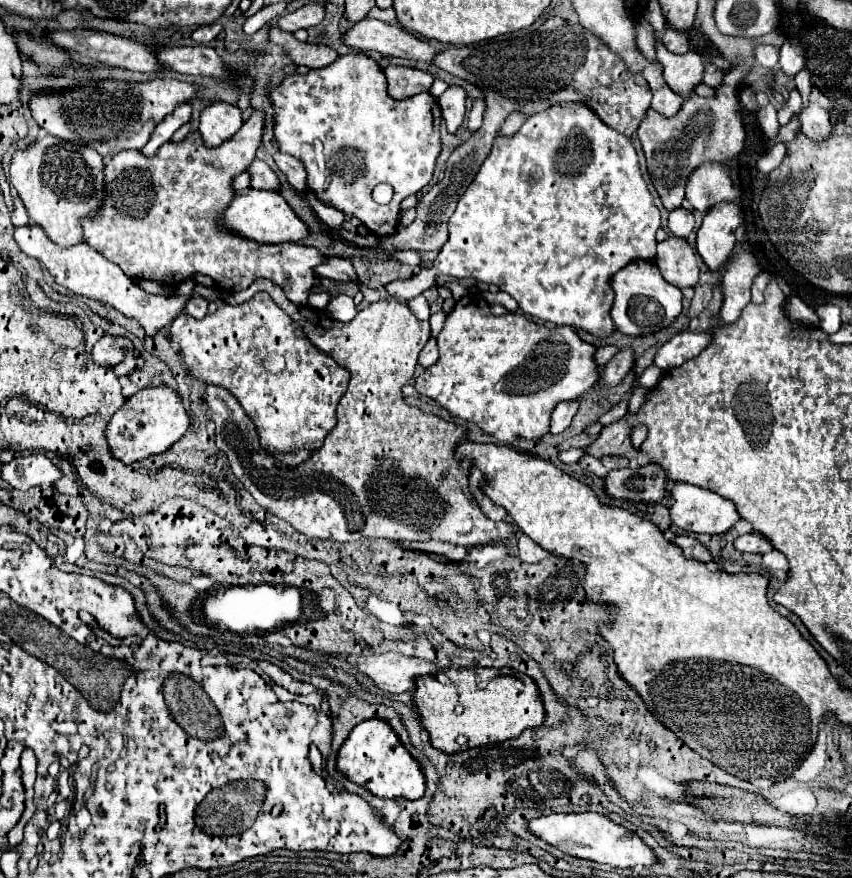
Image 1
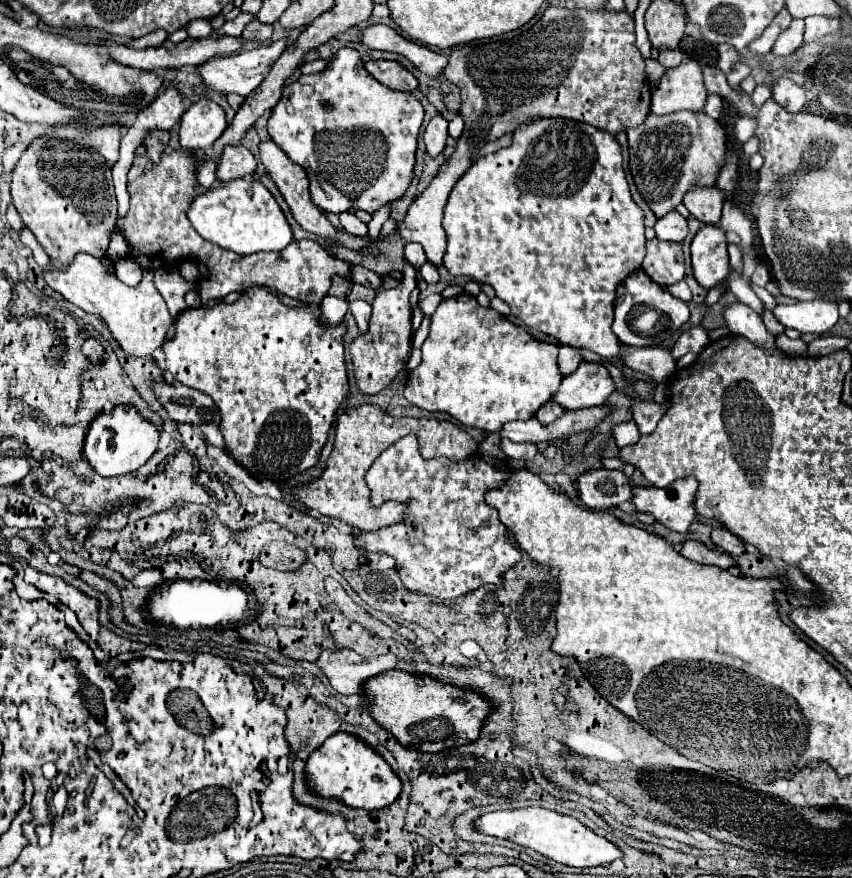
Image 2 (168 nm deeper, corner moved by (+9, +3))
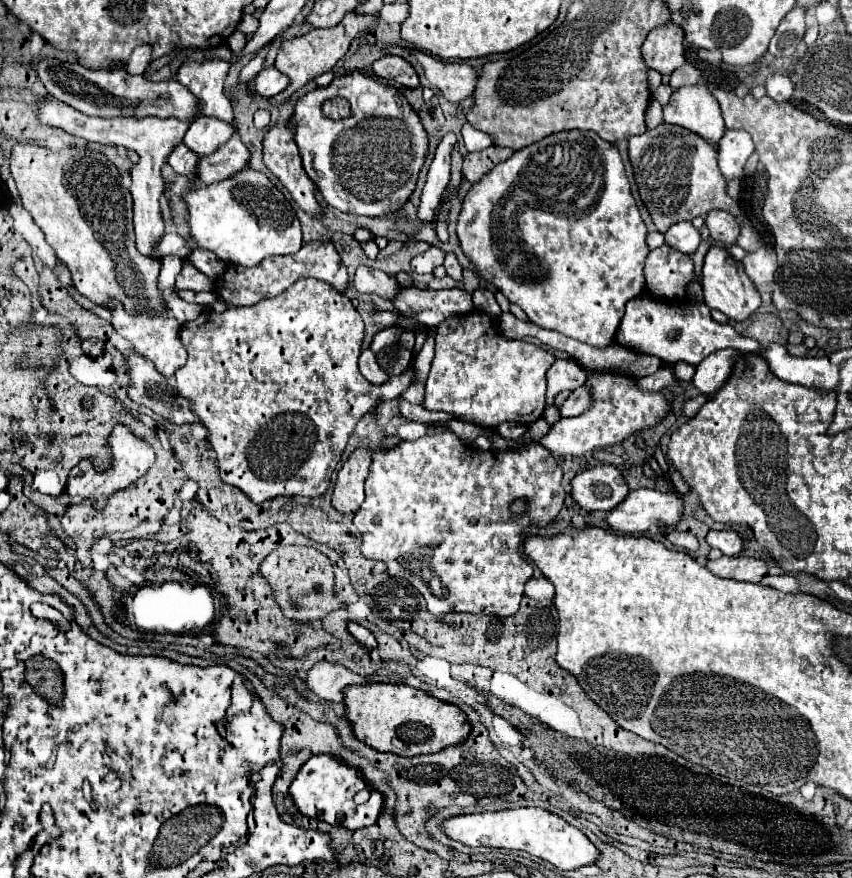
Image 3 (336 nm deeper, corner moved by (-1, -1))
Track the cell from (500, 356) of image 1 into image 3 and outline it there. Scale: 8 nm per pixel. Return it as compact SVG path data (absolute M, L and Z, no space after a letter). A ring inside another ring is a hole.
M472 311L466 315L450 315L436 329L436 357L424 387L422 407L428 411L446 411L460 421L468 421L482 427L496 429L504 421L530 425L544 415L546 403L546 373L556 357L536 347L534 343L522 339L506 339L498 329L498 319L482 311Z

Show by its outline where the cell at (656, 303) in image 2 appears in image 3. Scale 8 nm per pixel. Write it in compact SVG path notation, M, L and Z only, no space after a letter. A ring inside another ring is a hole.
M640 293L638 297L626 303L626 313L622 317L622 325L618 327L616 341L618 345L632 349L636 353L656 355L670 363L688 361L692 365L698 365L700 359L704 359L706 355L718 349L732 347L742 353L754 353L762 347L756 339L740 335L732 325L714 321L706 305L698 305L698 303L684 305L678 301L658 299L650 293Z

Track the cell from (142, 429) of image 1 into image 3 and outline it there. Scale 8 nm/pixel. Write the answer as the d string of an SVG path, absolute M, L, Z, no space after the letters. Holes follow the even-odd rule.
M124 423L114 425L112 433L106 439L106 449L110 453L110 465L106 469L98 469L90 463L90 459L82 459L82 463L78 463L70 471L70 479L68 479L68 485L66 485L68 495L82 495L82 497L96 499L96 509L102 509L108 495L112 495L118 489L128 487L134 481L138 481L150 469L150 465L156 461L152 445L148 441L136 437L132 433L132 429Z

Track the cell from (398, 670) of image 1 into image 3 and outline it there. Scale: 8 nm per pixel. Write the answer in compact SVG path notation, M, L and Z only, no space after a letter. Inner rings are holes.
M318 663L310 669L310 675L306 677L308 687L320 695L324 701L344 701L344 687L348 685L366 685L366 677L352 673L344 665L336 663Z

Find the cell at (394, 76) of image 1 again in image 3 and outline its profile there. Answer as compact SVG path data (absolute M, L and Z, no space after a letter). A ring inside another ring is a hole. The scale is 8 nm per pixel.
M394 55L382 57L382 59L378 59L378 61L372 63L372 71L374 71L376 77L390 79L396 85L404 85L404 87L412 87L412 89L420 87L416 71L402 57L394 57Z

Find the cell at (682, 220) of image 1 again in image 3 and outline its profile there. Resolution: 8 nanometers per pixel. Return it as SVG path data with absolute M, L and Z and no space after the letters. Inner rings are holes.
M680 221L680 223L674 223L666 233L666 243L682 253L694 253L702 241L698 229L690 223L690 221Z

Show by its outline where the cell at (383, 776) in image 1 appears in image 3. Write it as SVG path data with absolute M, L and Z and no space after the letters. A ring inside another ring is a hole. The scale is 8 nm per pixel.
M314 755L306 765L298 771L296 779L290 785L290 795L302 813L310 817L318 817L330 825L342 825L346 829L360 829L374 825L384 809L384 795L376 789L370 789L370 799L362 805L354 803L354 795L362 789L368 789L368 781L364 779L358 767L352 767L340 761L336 755Z

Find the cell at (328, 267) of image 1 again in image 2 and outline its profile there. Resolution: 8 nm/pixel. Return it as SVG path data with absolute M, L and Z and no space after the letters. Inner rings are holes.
M362 265L352 267L352 279L354 279L354 283L360 283L360 285L370 287L374 291L382 287L382 275L378 275L378 273L362 267Z

